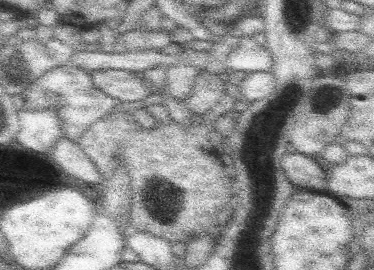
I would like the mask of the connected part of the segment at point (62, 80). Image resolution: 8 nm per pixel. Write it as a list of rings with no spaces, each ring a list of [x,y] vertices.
[[[65,64],[47,71],[41,78],[31,82],[29,88],[23,92],[24,104],[22,108],[27,110],[45,110],[45,108],[57,108],[61,112],[61,123],[65,136],[69,140],[79,142],[79,136],[85,132],[97,120],[111,113],[121,102],[103,92],[92,79],[91,73],[76,64]]]

